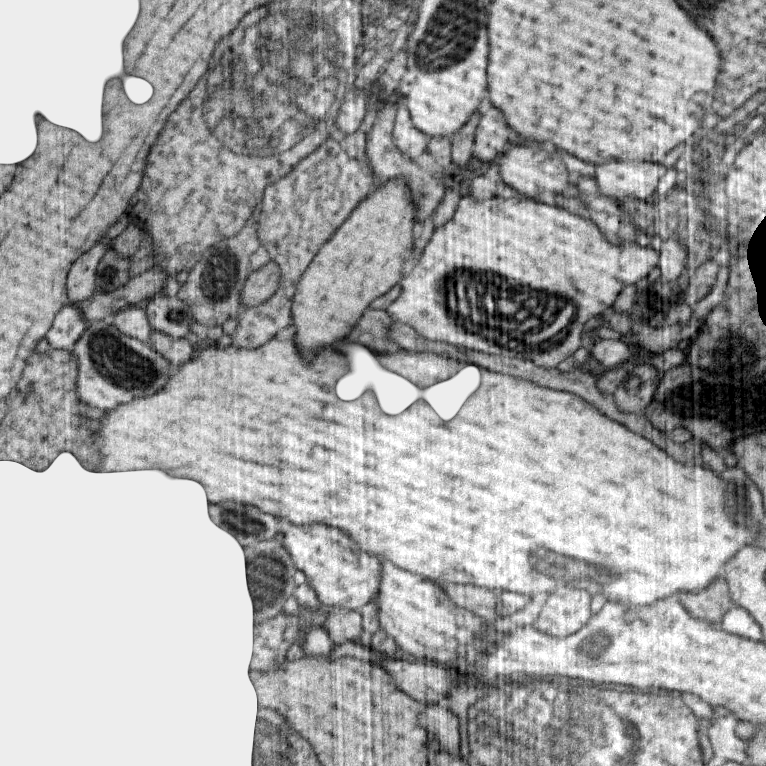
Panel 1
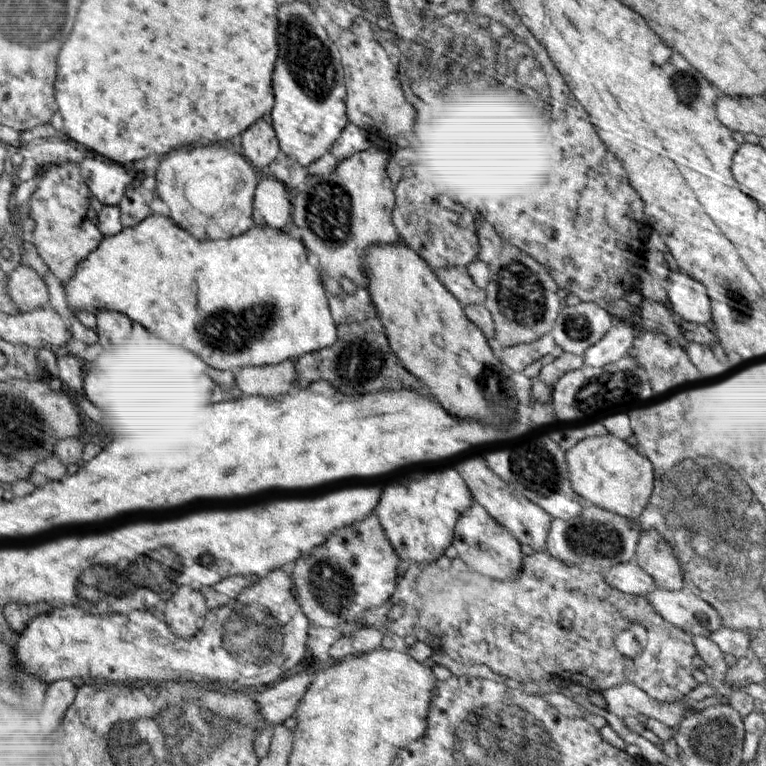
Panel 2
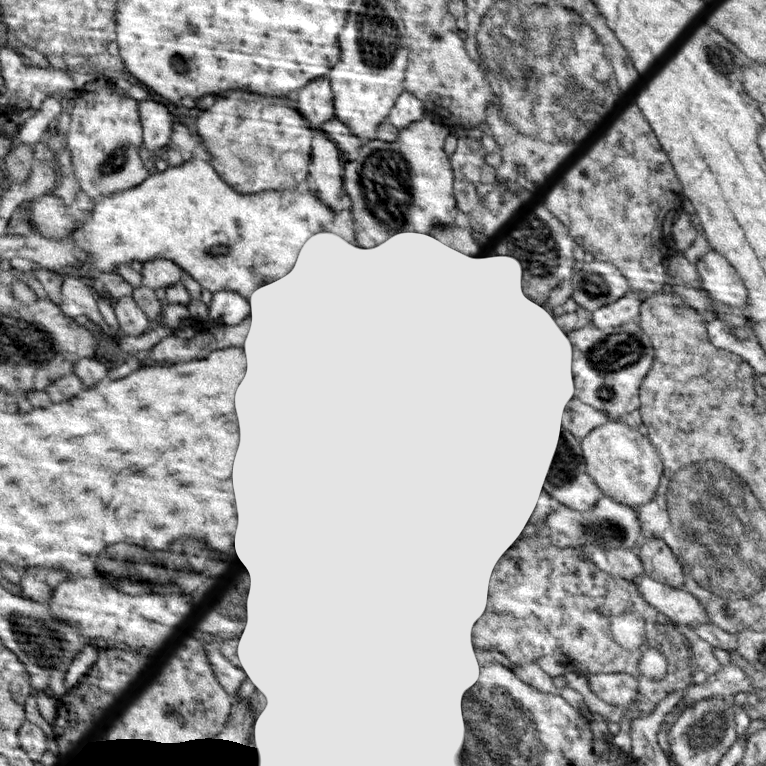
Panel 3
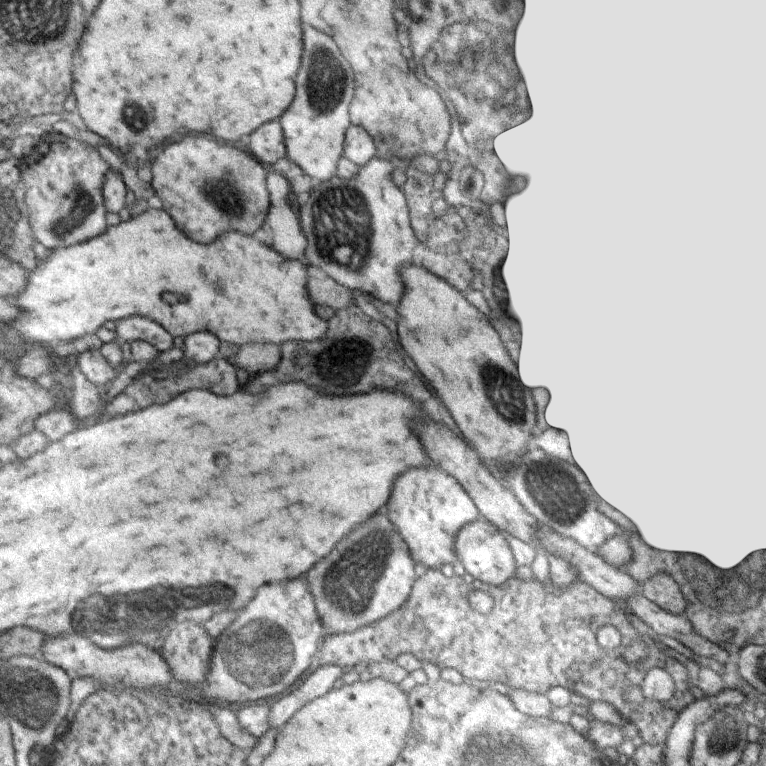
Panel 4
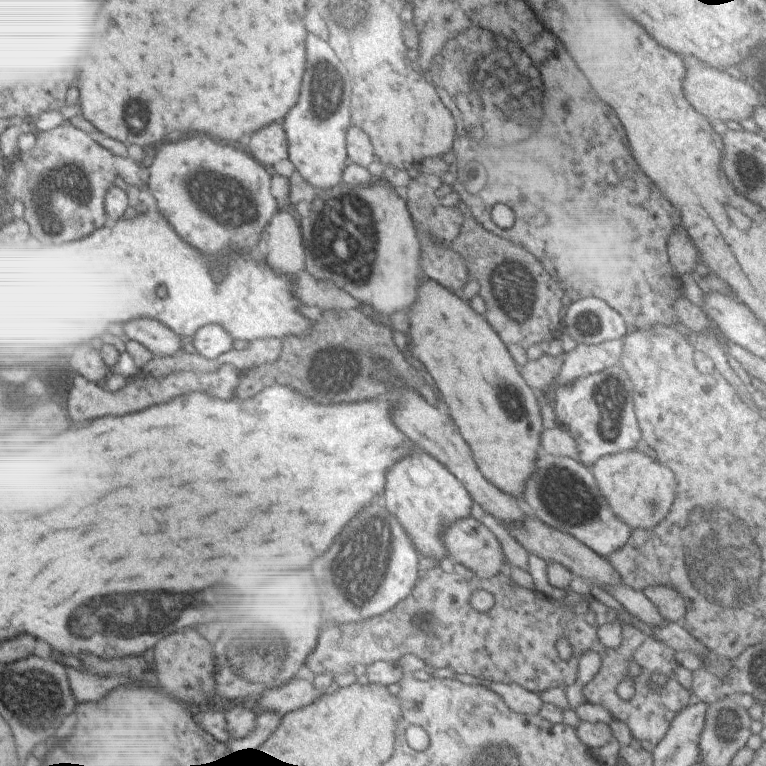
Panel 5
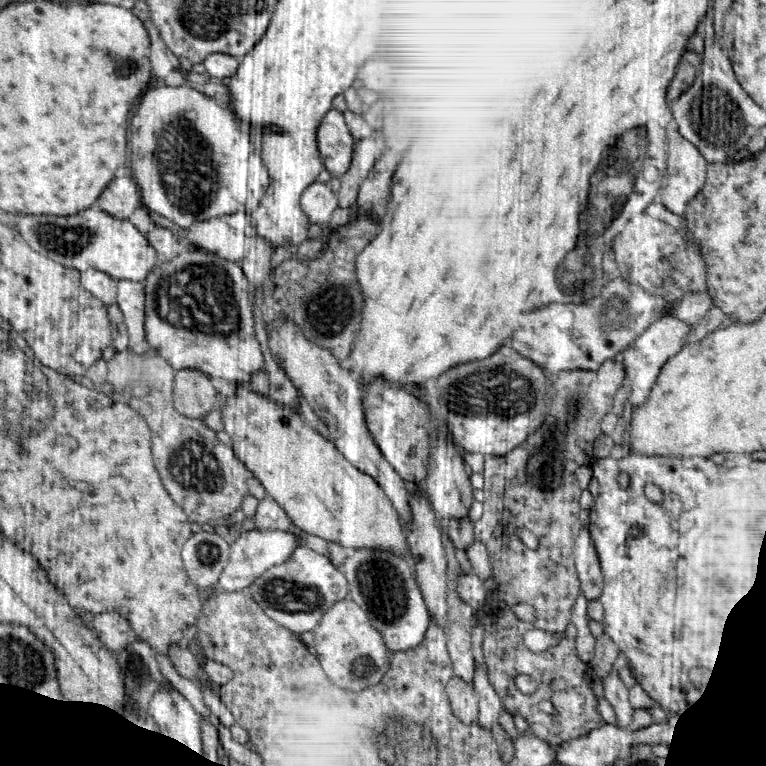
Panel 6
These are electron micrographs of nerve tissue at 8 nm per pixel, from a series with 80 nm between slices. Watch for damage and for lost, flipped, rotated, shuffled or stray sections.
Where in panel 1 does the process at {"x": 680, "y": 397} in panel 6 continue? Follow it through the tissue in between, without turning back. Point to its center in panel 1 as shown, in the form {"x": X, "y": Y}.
{"x": 362, "y": 728}

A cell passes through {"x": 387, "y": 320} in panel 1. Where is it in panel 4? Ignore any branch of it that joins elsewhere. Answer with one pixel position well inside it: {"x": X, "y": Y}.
{"x": 356, "y": 354}

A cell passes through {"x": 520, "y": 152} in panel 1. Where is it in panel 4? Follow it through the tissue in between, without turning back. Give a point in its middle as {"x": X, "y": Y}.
{"x": 208, "y": 188}

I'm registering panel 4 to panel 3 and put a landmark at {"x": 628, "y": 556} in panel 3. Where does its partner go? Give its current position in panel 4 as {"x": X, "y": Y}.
{"x": 633, "y": 584}

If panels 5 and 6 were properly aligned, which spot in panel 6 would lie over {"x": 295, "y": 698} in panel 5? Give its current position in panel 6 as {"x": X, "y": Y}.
{"x": 648, "y": 367}

